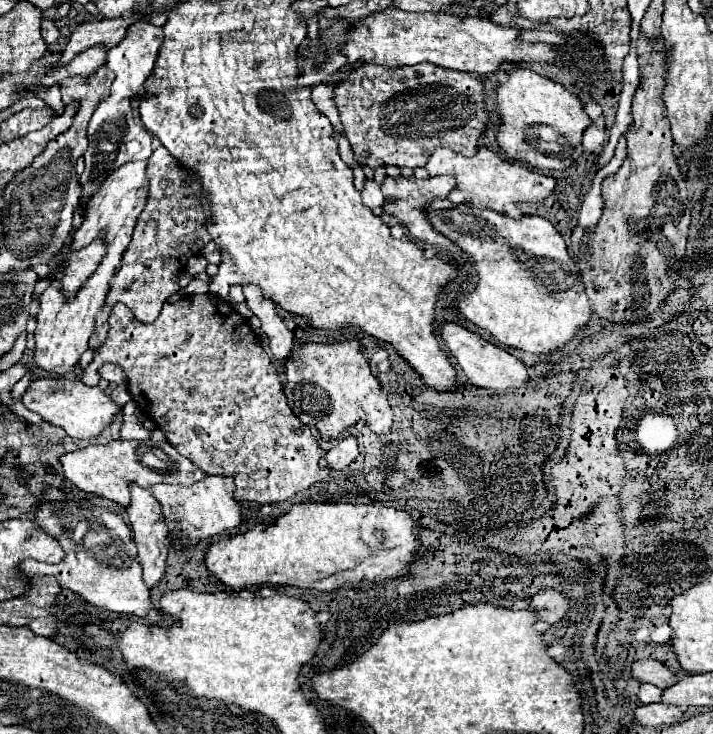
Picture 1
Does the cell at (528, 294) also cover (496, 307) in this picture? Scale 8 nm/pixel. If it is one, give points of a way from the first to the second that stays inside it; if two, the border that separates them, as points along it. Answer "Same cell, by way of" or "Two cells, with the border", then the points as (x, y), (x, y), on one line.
Same cell, by way of (513, 305)

